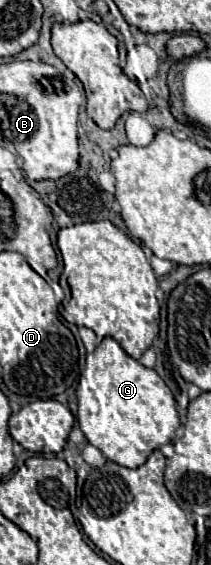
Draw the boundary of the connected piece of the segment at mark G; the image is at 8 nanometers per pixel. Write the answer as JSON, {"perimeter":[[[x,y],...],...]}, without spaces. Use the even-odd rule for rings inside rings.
{"perimeter":[[[105,337],[99,343],[99,347],[87,357],[87,365],[85,365],[85,371],[81,373],[76,394],[78,411],[75,417],[81,431],[85,433],[87,441],[91,445],[95,445],[97,449],[101,449],[101,453],[109,461],[115,461],[129,469],[143,465],[151,451],[159,449],[165,443],[171,443],[181,425],[173,393],[165,385],[165,381],[153,369],[147,369],[139,361],[129,357],[121,349],[121,345],[111,337]]]}

